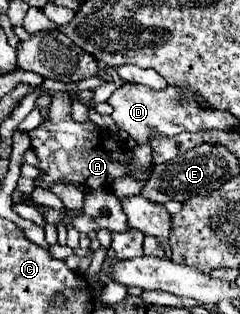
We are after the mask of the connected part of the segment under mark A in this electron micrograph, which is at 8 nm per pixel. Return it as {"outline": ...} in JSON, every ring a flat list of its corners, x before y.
{"outline":[[57,92,51,96,51,104,47,108,47,114,43,114,43,122,29,132,31,146,35,150,35,156,39,158,37,168,43,176,35,180,35,186,49,190,55,182,73,184,83,194,89,194,93,190,107,190,111,192,111,186,121,176,133,176,135,180,147,180,151,176,151,168,147,170,131,170,133,152,125,148,121,142,117,142,115,136,103,132,93,122,75,122,71,118,71,96,65,92]]}

